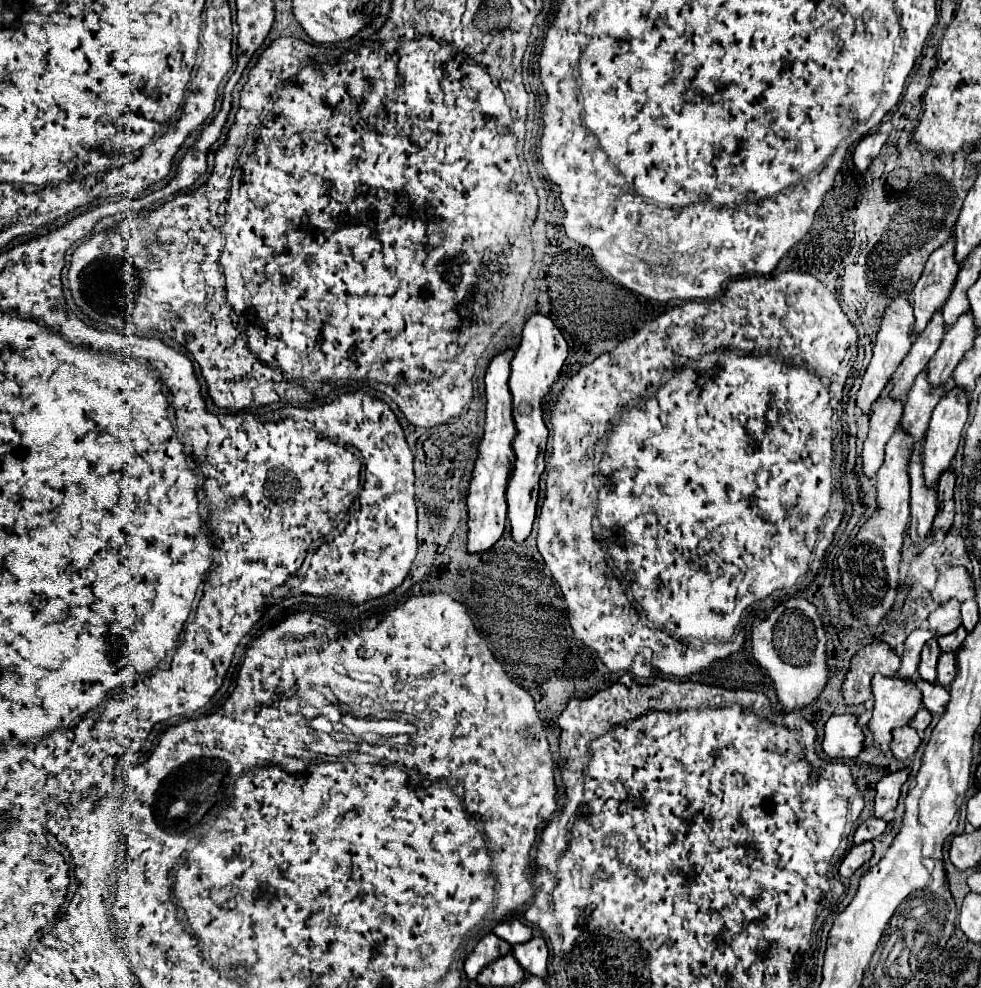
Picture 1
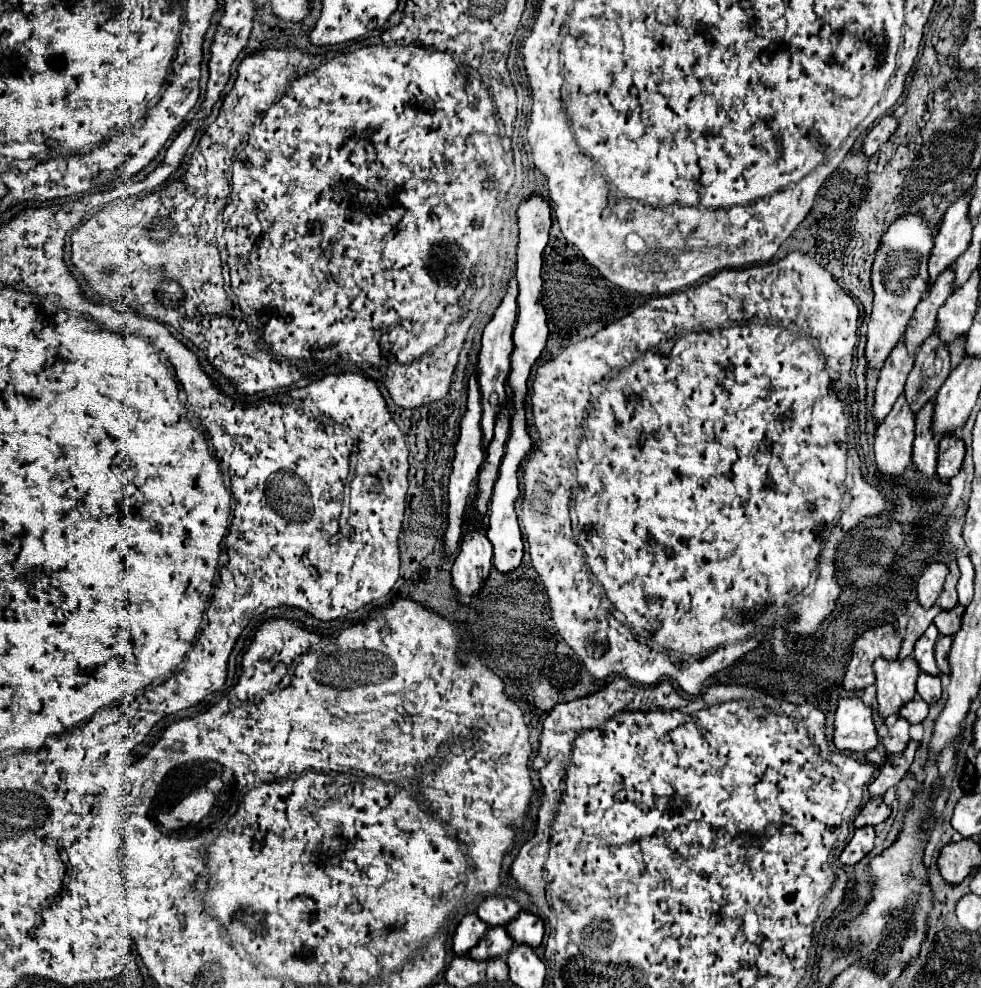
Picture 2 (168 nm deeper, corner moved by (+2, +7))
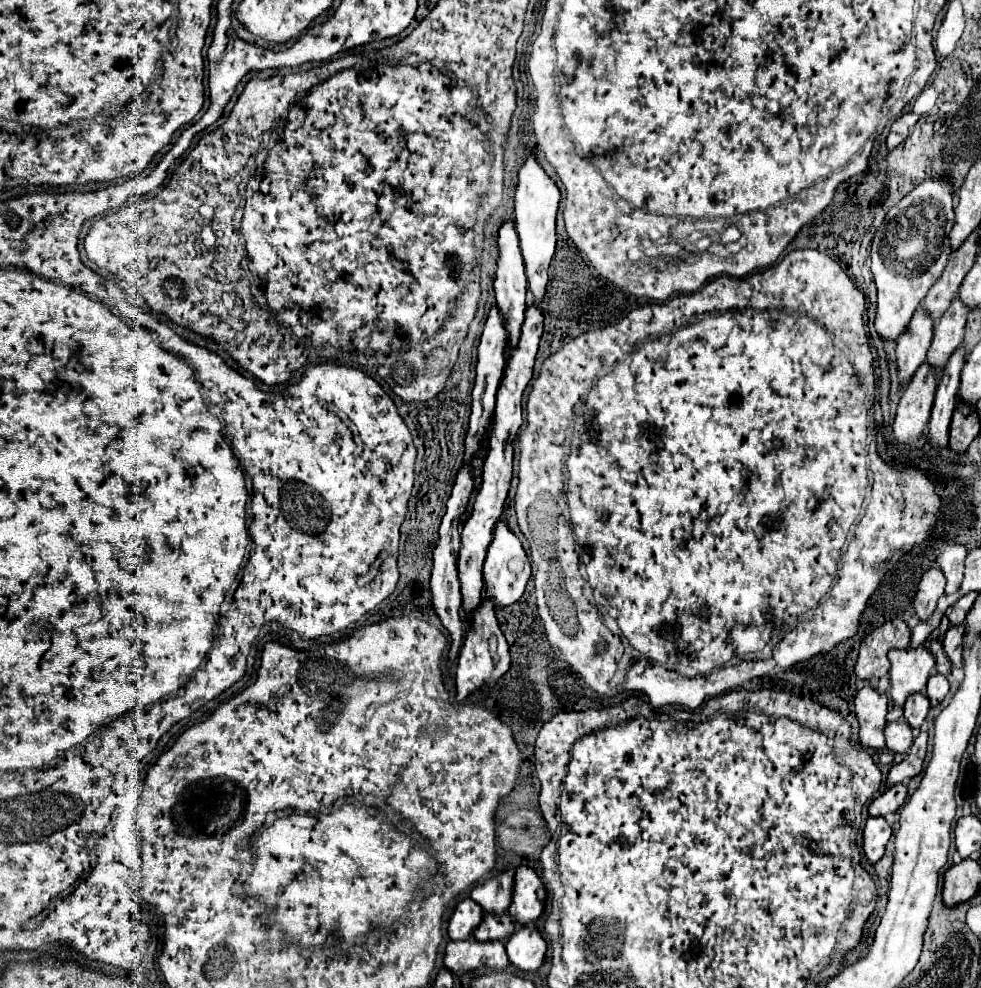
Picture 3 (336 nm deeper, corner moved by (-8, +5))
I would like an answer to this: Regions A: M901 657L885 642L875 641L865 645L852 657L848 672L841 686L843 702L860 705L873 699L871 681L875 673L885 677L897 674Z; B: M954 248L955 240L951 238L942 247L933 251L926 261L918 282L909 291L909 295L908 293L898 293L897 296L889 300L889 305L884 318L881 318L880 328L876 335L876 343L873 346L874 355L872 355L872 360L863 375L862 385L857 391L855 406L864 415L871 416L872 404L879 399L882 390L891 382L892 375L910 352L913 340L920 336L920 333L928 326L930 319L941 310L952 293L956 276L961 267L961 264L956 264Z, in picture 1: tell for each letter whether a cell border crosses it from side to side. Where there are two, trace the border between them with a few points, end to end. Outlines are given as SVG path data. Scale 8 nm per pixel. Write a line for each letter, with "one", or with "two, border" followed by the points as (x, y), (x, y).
A: one
B: two, border (909, 294), (914, 317), (910, 331), (910, 338), (912, 340)

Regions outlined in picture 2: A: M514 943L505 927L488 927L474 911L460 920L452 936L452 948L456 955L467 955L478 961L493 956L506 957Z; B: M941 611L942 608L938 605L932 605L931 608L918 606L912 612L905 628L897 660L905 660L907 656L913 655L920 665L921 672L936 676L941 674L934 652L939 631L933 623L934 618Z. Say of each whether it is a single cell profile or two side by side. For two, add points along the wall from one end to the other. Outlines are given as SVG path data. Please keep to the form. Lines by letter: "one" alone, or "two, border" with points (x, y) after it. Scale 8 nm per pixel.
A: two, border (489, 927), (467, 952), (467, 955)
B: two, border (933, 623), (917, 638), (913, 647), (913, 654)

